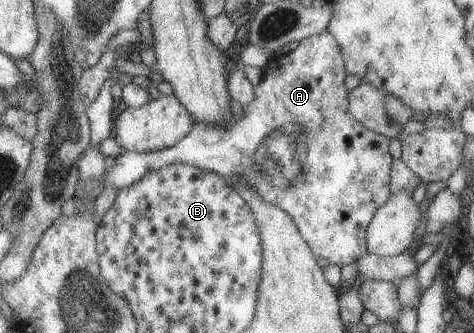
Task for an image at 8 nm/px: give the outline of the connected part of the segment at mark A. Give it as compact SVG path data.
M327 30L317 36L303 38L297 48L287 54L276 55L263 71L260 83L254 86L253 100L243 106L243 118L234 117L233 120L225 120L223 124L205 124L193 119L189 134L173 148L146 153L122 151L120 156L115 157L115 165L103 172L101 186L93 190L83 188L83 192L74 194L74 202L91 202L107 186L118 192L141 180L146 172L153 172L175 162L185 162L203 171L217 173L228 181L243 178L249 188L257 192L257 196L269 204L275 204L293 218L295 226L316 258L321 256L340 267L359 260L368 253L367 227L377 208L381 208L391 195L390 139L365 128L349 112L349 92L345 88L345 77L348 74L343 54L337 40Z

